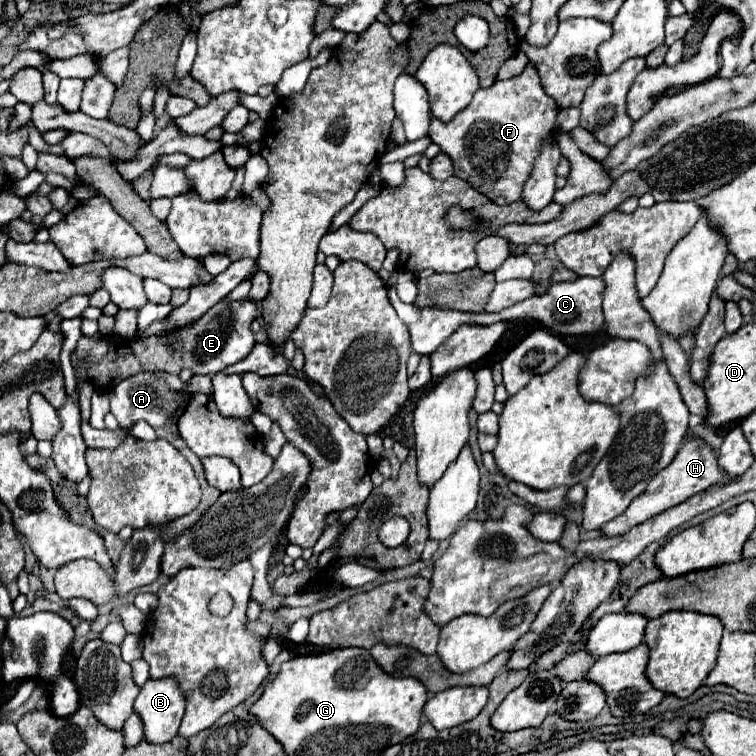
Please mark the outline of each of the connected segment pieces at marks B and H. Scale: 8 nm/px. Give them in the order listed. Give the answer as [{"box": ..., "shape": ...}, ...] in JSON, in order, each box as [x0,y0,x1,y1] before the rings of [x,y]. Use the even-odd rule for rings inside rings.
[{"box":[134,676,186,744],"shape":[[[166,676],[164,680],[146,680],[134,702],[134,712],[144,722],[144,736],[154,744],[170,742],[178,734],[184,710],[186,698],[182,696],[174,676]]]},{"box":[600,436,728,536],"shape":[[[692,436],[692,438],[684,440],[684,444],[680,446],[680,452],[674,458],[674,464],[670,464],[670,468],[666,468],[666,472],[658,472],[658,476],[654,476],[654,480],[650,482],[650,488],[646,488],[646,492],[642,492],[642,496],[638,496],[638,500],[634,500],[634,504],[630,504],[630,508],[622,516],[610,520],[610,524],[604,524],[600,530],[604,532],[604,536],[626,534],[632,526],[642,524],[644,520],[648,520],[656,514],[662,514],[668,508],[674,508],[676,504],[682,504],[690,496],[694,496],[694,494],[706,490],[708,486],[714,486],[726,478],[728,478],[728,474],[720,468],[714,448],[710,448],[710,444],[706,444],[702,438]]]}]

